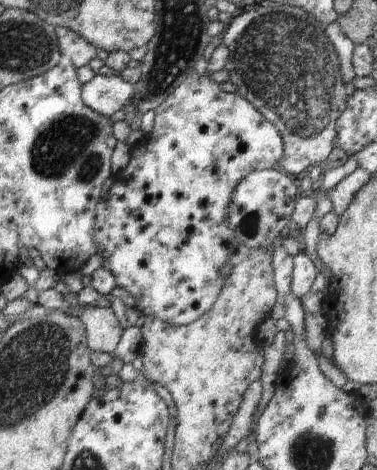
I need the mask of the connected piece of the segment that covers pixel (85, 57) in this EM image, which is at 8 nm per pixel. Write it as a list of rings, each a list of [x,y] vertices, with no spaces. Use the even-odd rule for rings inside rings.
[[[56,27],[55,30],[61,54],[68,56],[76,69],[88,65],[97,57],[98,48],[89,44],[72,30],[63,27]]]

